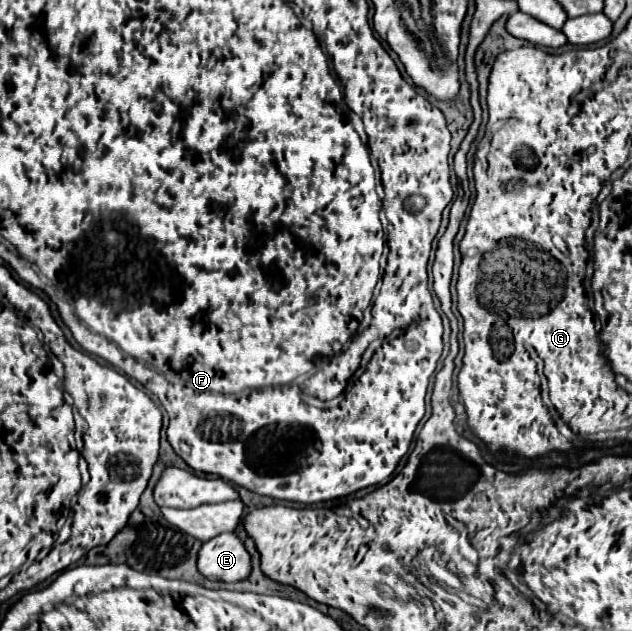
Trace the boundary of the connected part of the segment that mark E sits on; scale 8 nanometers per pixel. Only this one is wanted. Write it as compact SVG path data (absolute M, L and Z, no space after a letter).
M223 533L199 549L199 571L215 581L245 581L251 573L251 555L235 533Z

